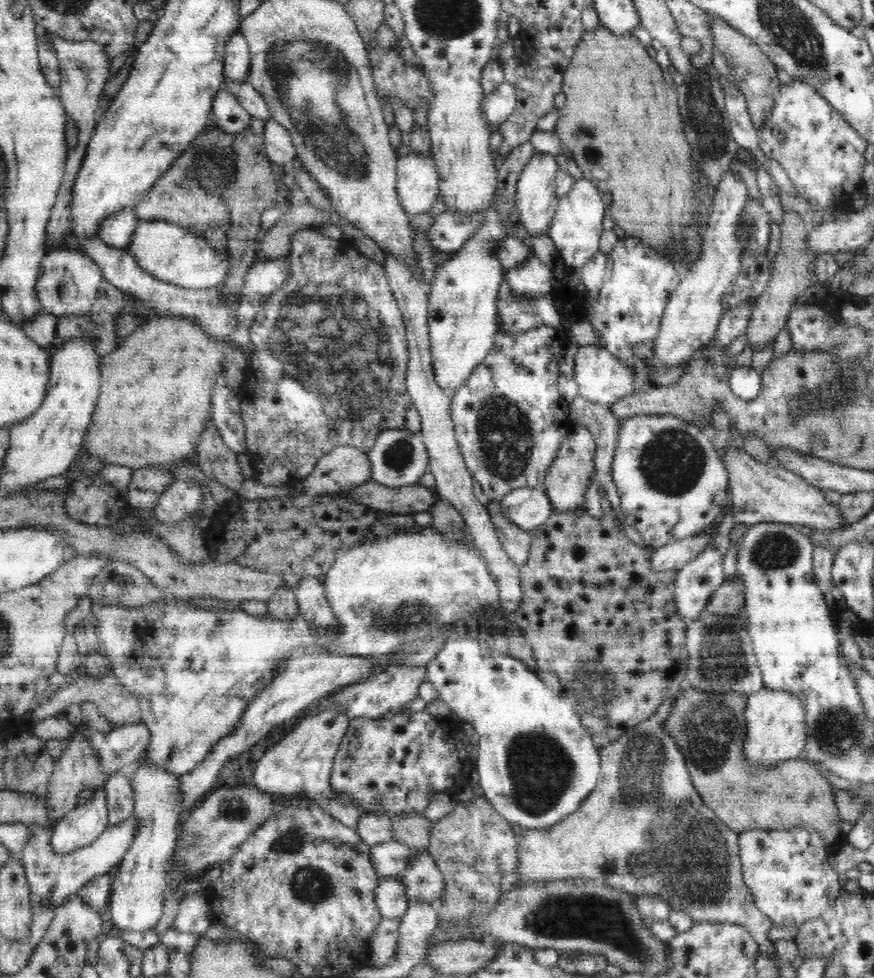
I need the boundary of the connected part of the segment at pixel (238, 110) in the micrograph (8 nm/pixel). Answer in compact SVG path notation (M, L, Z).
M226 90L217 93L208 124L214 122L221 131L235 135L250 126L252 120L233 94Z

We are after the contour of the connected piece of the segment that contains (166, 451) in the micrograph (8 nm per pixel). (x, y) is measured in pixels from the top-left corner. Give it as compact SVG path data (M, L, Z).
M155 314L155 318L146 325L140 326L134 330L130 336L127 336L114 352L101 357L99 369L101 372L101 382L99 388L99 397L96 403L96 410L93 412L91 425L88 427L85 436L85 449L89 456L97 458L103 462L103 466L109 464L120 464L128 468L148 468L148 466L164 466L164 464L173 464L180 462L194 452L198 441L204 432L206 419L210 416L210 406L212 398L212 385L216 380L223 378L223 366L225 365L225 356L231 353L228 342L224 340L213 340L202 330L202 326L196 321L184 319L184 316L172 316L171 314Z

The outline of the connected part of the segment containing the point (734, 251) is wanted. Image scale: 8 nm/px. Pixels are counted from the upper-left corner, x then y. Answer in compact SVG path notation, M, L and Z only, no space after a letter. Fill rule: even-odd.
M728 172L724 174L716 194L713 196L713 206L702 233L702 252L681 277L679 285L670 295L662 316L660 331L654 339L652 356L669 369L690 357L698 348L708 344L718 329L722 318L722 296L726 288L740 274L740 243L736 237L736 228L740 216L746 208L749 191L743 184L741 176Z

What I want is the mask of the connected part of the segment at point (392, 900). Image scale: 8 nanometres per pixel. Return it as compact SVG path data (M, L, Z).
M380 877L374 890L375 903L383 918L399 919L409 907L404 883L394 877Z

